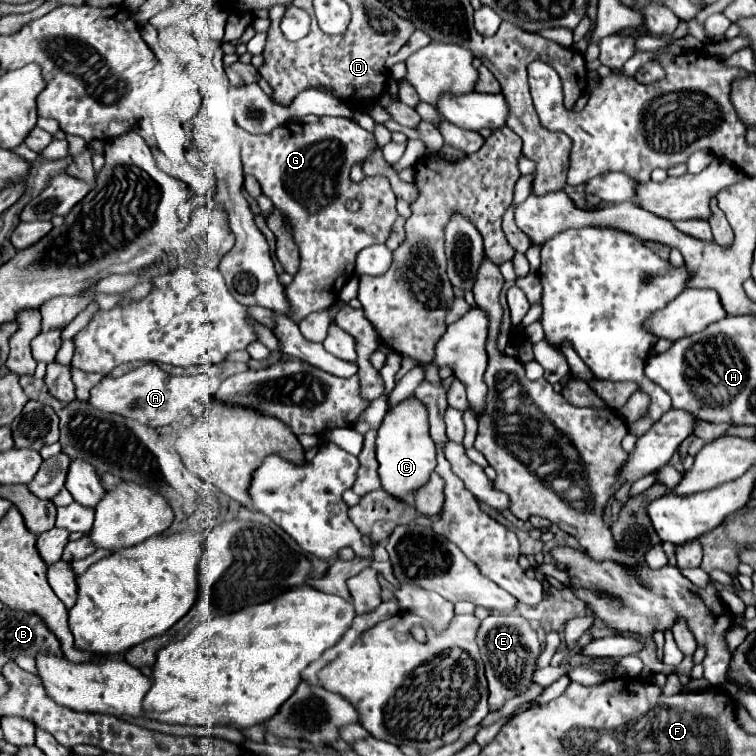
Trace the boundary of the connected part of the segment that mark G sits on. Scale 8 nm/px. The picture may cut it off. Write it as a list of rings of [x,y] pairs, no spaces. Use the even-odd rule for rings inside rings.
[[[323,116],[317,122],[303,126],[279,126],[271,134],[247,134],[241,132],[241,156],[245,174],[257,178],[265,196],[269,196],[285,216],[285,224],[289,226],[293,240],[301,252],[299,272],[293,276],[293,282],[285,286],[287,302],[295,308],[295,322],[299,324],[305,316],[327,310],[335,304],[343,284],[353,276],[355,256],[359,250],[371,244],[385,244],[391,226],[397,218],[395,210],[395,194],[391,190],[391,182],[385,176],[367,176],[359,184],[349,180],[351,166],[367,160],[379,146],[375,142],[373,132],[361,128],[351,118],[335,118]],[[347,200],[359,200],[359,210],[351,212],[345,208]]]

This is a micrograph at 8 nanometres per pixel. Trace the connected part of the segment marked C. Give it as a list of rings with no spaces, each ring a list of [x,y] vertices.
[[[409,396],[387,410],[377,434],[377,460],[383,490],[397,498],[407,498],[415,488],[429,480],[429,474],[437,466],[435,442],[429,436],[427,406],[419,398]]]

